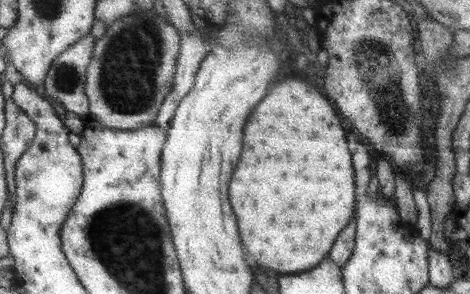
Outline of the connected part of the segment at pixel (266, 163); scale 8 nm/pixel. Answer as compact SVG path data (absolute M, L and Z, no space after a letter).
M284 79L266 95L266 101L258 105L246 125L246 149L234 173L230 197L238 213L244 245L260 265L280 275L296 275L318 269L326 261L336 245L334 241L358 217L358 197L348 131L334 103L318 87L300 79Z

